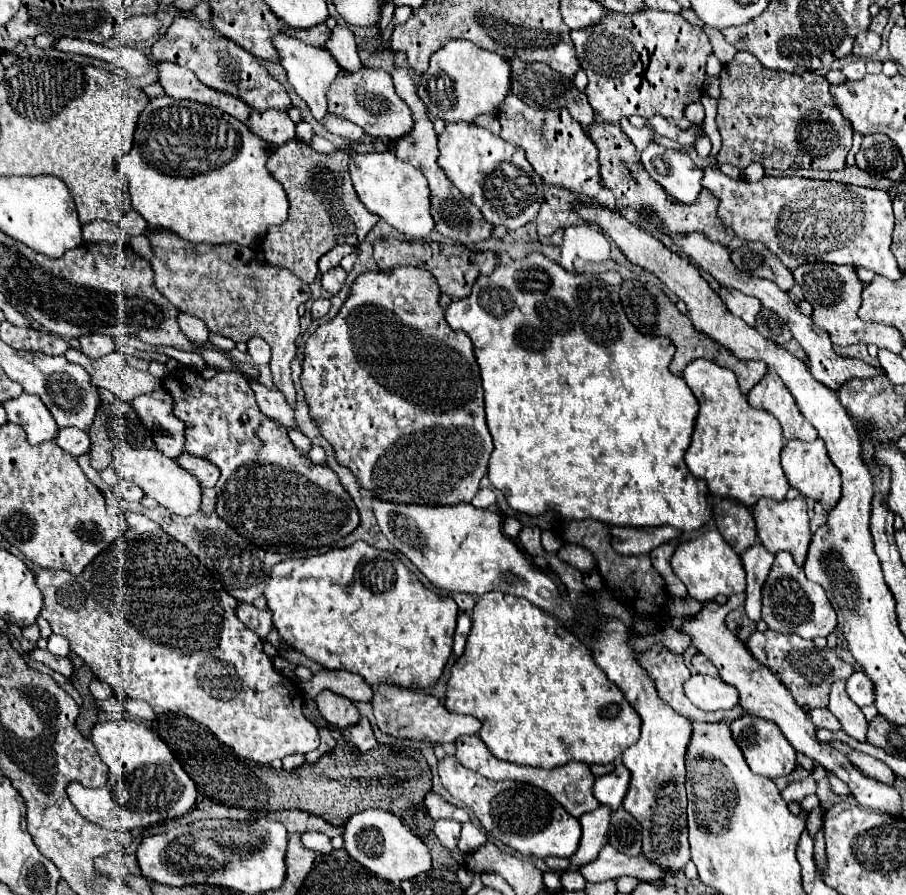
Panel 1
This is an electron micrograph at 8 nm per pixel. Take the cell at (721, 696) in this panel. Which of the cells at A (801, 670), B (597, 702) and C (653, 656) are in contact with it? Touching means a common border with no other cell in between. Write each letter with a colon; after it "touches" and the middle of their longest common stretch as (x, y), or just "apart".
A: apart
B: apart
C: touches (692, 702)

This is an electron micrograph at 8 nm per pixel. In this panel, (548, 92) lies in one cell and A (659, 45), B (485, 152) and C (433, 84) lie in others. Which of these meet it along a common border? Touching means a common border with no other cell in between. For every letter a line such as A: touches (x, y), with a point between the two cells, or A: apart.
A: touches (589, 103)
B: apart
C: touches (510, 75)

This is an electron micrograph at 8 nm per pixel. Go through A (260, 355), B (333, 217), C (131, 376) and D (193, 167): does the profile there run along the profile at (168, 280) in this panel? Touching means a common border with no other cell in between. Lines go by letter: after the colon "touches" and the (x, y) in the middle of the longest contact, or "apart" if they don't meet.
A: touches (267, 345)
B: touches (286, 270)
C: apart
D: touches (210, 243)

